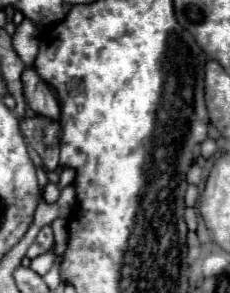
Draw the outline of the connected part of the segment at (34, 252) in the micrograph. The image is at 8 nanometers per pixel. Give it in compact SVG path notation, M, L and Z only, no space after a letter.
M42 227L40 233L38 233L38 237L36 237L36 243L30 245L30 249L28 249L26 255L28 255L30 259L34 259L34 257L38 257L38 255L48 253L48 251L52 249L52 245L54 245L52 229L50 229L50 227Z

